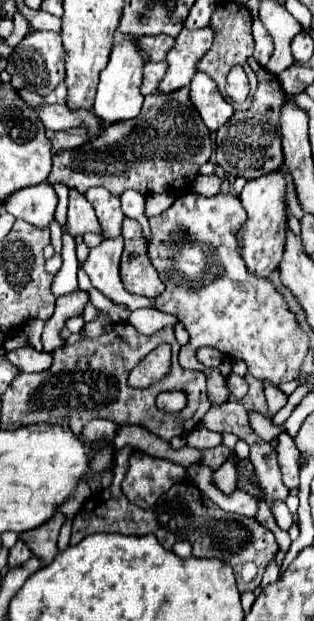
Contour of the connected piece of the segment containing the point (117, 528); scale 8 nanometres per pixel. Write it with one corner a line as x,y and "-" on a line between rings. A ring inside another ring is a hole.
115,473
111,487
105,491
93,493
81,507
81,511
75,515
73,521
73,533
71,533
71,545
77,545
83,537
93,533
121,533
121,535
147,535
153,533
165,549
171,549
177,541
189,539
193,545
195,557
215,557
225,563
229,563
237,577
237,587
241,593
255,591
261,583
263,571
269,563
269,559
275,557
279,551
277,541
269,529
259,525
253,517
241,517
233,513
221,511
215,503
211,503
209,497
205,497
195,485
189,483
177,483
173,485
151,509
139,509
127,501
127,497
121,493
121,481
125,475
-
185,485
185,495
183,495
-
243,563
255,563
257,575
253,581
245,583
241,579
241,567

